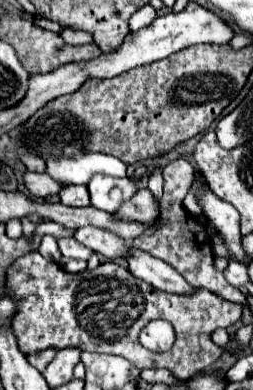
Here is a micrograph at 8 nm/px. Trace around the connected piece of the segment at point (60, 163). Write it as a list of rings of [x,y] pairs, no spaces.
[[[89,153],[61,159],[45,159],[45,173],[51,175],[61,185],[87,185],[95,173],[105,173],[111,177],[125,177],[127,165],[113,155]]]

